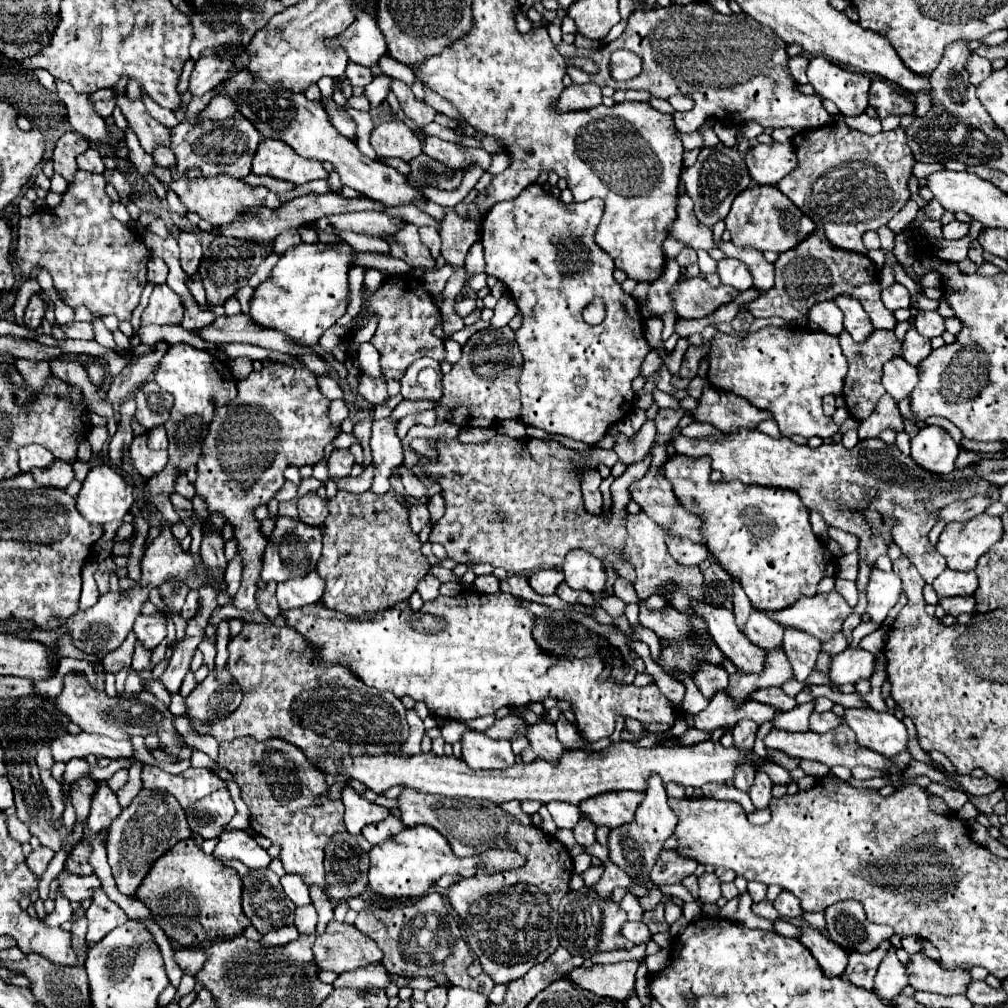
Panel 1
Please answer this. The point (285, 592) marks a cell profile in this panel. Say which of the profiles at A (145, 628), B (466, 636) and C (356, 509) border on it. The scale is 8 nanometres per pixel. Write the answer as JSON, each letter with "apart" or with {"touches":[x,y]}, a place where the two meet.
{"A":"apart","B":{"touches":[301,606]},"C":{"touches":[323,582]}}

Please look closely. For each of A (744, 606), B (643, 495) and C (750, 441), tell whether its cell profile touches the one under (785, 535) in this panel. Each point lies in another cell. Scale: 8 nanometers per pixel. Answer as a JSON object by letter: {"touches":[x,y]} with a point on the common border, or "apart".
{"A":{"touches":[745,592]},"B":{"touches":[679,501]},"C":{"touches":[771,486]}}

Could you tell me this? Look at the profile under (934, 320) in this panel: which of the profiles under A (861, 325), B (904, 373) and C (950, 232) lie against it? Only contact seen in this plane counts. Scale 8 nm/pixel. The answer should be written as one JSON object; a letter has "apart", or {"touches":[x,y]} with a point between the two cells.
{"A":"apart","B":"apart","C":"apart"}

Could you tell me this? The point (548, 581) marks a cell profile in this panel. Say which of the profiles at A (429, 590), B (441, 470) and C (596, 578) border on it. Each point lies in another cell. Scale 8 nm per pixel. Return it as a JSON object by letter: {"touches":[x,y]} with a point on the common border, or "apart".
{"A":"apart","B":{"touches":[544,568]},"C":{"touches":[563,574]}}

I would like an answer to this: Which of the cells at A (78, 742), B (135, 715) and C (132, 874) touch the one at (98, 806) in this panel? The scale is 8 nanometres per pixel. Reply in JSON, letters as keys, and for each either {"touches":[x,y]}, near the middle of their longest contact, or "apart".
{"A":"apart","B":"apart","C":{"touches":[115,818]}}

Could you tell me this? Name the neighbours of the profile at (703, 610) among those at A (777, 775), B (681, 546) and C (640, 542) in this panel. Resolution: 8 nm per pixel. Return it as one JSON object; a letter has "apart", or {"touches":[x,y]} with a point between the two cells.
{"A":"apart","B":"apart","C":{"touches":[689,605]}}

